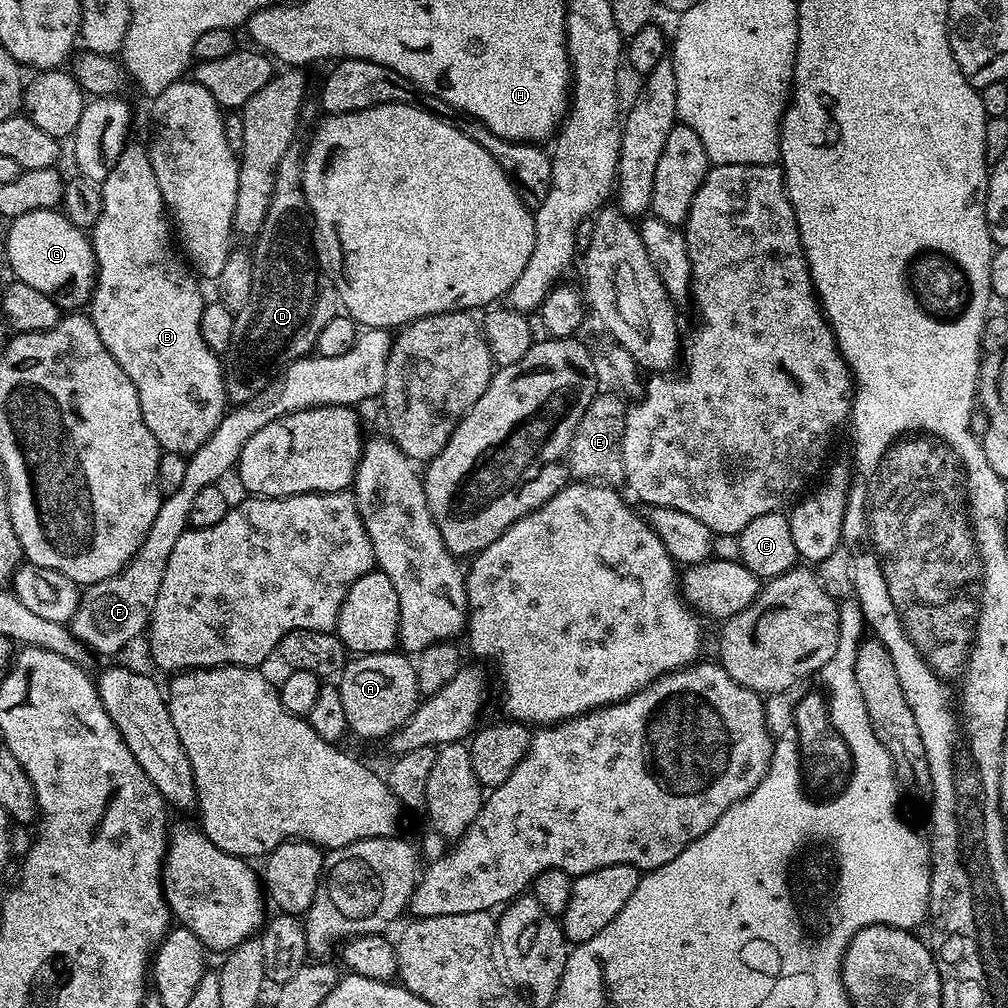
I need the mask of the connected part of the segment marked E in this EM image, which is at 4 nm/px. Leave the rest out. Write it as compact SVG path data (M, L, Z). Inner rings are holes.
M599 391L579 423L571 442L566 461L569 475L578 482L621 485L625 479L625 462L622 458L622 438L625 436L627 403L614 392Z

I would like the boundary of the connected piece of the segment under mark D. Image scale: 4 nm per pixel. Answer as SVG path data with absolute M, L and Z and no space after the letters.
M293 146L289 148L287 154L282 158L282 162L278 162L278 170L274 178L274 190L270 198L270 206L268 207L268 216L264 219L264 224L260 228L260 235L255 237L256 256L251 257L252 261L252 285L250 286L250 298L246 298L246 306L242 306L240 312L235 313L232 324L232 341L228 344L228 360L223 361L224 365L224 395L229 405L245 404L253 400L258 394L262 394L262 390L266 390L266 386L272 383L274 377L288 365L301 360L302 357L309 355L315 349L318 342L318 334L322 334L322 330L326 326L326 322L330 322L330 318L338 315L338 301L336 298L336 288L332 285L331 278L328 273L320 267L318 263L317 253L314 251L314 232L310 227L310 213L308 203L306 202L306 194L304 193L304 183L302 182L302 174L304 173L304 165L302 163L302 152L299 147Z

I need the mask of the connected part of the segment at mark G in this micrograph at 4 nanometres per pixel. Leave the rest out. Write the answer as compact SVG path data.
M39 208L38 210L32 210L26 214L15 217L11 221L12 224L8 228L8 264L12 267L12 272L17 281L26 286L34 286L34 290L40 291L41 294L46 294L46 298L50 298L58 307L62 310L80 310L80 308L89 303L92 299L92 292L96 289L96 255L92 249L92 241L89 233L85 229L79 228L74 222L67 219L63 211L53 210L50 208Z

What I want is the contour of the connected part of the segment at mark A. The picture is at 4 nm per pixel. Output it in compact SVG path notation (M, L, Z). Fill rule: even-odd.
M396 650L369 652L349 659L339 673L338 687L346 710L347 731L364 740L383 741L397 732L412 717L422 696L416 681L415 663Z

